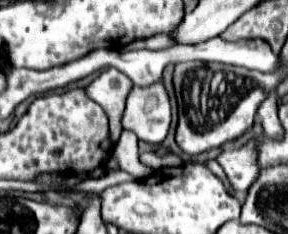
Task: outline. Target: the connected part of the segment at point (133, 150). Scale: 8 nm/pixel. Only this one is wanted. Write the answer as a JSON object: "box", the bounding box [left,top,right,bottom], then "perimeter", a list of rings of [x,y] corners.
{"box":[115,132,153,180],"perimeter":[[[123,132],[119,142],[117,142],[117,148],[115,148],[115,156],[117,156],[117,162],[119,162],[119,168],[129,172],[135,180],[137,178],[147,178],[153,168],[143,164],[139,160],[139,154],[137,154],[137,136],[133,132]]]}

